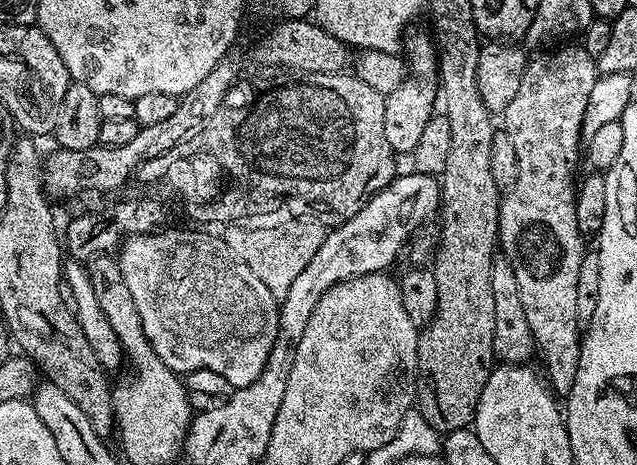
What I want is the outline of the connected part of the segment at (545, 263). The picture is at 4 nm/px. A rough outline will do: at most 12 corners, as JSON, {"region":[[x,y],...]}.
{"region":[[528,59],[498,247],[556,397],[581,358],[575,167],[597,60]]}

